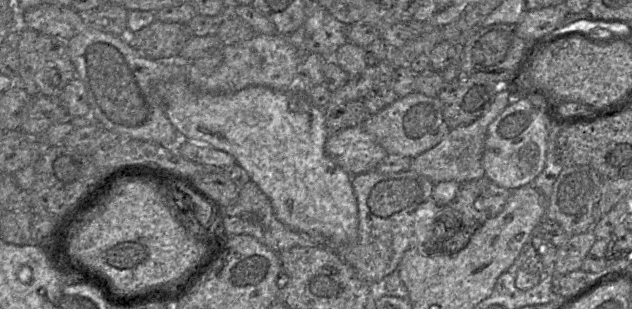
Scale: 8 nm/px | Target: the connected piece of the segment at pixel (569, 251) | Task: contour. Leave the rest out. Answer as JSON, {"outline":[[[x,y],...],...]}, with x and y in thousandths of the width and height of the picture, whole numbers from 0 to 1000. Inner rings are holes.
{"outline":[[[937,748],[905,761],[894,790],[881,803],[875,883],[897,887],[919,871],[924,835],[943,773]]]}

